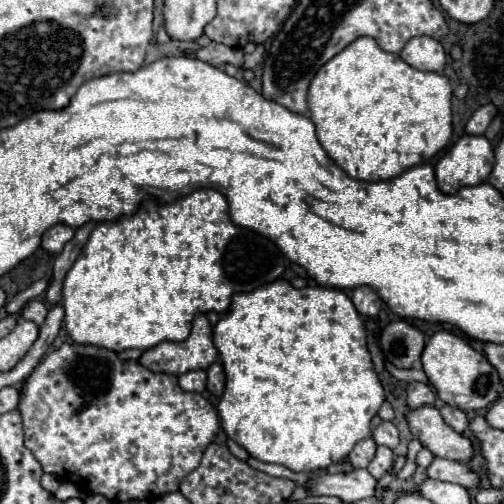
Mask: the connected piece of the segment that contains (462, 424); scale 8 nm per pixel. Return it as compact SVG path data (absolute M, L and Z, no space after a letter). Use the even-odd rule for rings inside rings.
M444 405L444 407L440 409L440 413L442 413L444 421L446 421L454 431L458 431L458 433L466 431L468 419L466 419L466 413L464 413L464 411L460 411L458 407L452 407L452 405Z

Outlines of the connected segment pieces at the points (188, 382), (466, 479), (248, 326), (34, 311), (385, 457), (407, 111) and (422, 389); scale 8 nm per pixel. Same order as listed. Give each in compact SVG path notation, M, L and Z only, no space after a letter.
M188 371L178 377L182 391L196 391L202 393L206 387L206 371Z
M436 457L432 461L432 465L428 467L428 477L438 479L438 481L456 483L456 485L462 485L466 489L480 487L480 477L476 471L472 471L470 467L466 467L458 461L450 461L450 459L442 459L442 457Z
M276 279L276 281L270 281L270 283L258 287L250 293L236 293L232 297L230 311L214 327L212 341L214 341L214 347L220 353L224 373L226 373L226 389L224 389L224 395L218 403L218 415L220 415L222 429L226 431L226 435L232 441L236 441L240 447L244 447L254 459L260 459L264 463L278 463L278 465L284 465L292 471L326 469L332 463L346 457L358 441L370 437L370 421L384 403L384 389L382 389L378 375L372 369L370 351L366 347L364 321L362 321L360 313L356 313L350 297L342 289L328 289L328 287L320 287L320 285L296 289L286 279Z
M32 299L24 305L22 309L22 317L28 319L28 321L34 321L36 325L42 325L44 319L46 319L46 313L48 313L48 305L40 299Z
M378 447L376 451L376 457L370 461L368 465L368 473L376 479L380 479L384 473L389 472L392 469L394 462L394 454L388 447Z
M360 37L318 69L308 89L310 119L328 157L350 177L386 181L430 161L452 139L452 89L444 75L410 67L398 55L382 51L372 37Z
M410 383L406 389L408 395L408 407L410 409L420 409L424 405L434 405L434 393L426 383Z

